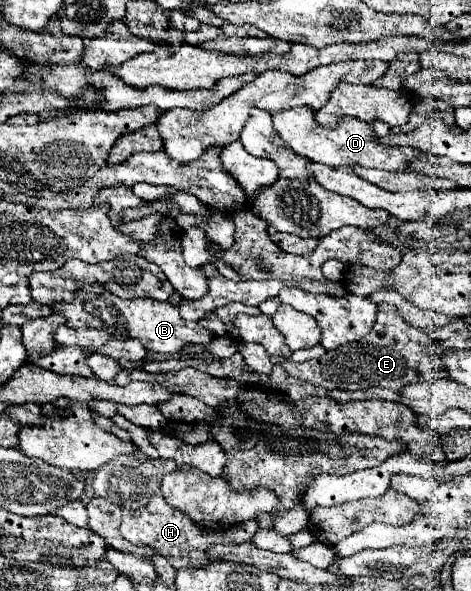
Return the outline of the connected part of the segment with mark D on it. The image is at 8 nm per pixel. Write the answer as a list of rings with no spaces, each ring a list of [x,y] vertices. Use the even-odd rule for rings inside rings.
[[[296,106],[282,112],[272,112],[272,122],[276,134],[282,138],[284,146],[290,148],[294,154],[308,158],[312,162],[320,162],[326,166],[352,166],[362,164],[370,168],[382,168],[382,170],[396,170],[402,172],[408,168],[408,162],[418,158],[422,152],[408,148],[408,146],[384,146],[376,140],[376,132],[368,122],[362,122],[358,118],[338,118],[336,128],[328,128],[316,122],[316,112],[308,106]]]

